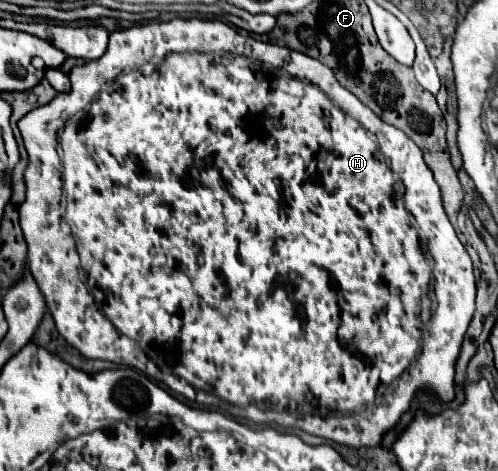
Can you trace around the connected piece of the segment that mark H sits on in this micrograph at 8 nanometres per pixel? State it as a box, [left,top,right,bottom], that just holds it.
[19,18,477,448]

